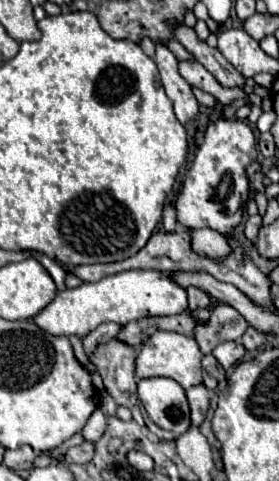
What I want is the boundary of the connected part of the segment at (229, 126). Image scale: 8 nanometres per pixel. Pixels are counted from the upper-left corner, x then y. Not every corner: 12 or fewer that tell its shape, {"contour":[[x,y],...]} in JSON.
{"contour":[[210,123],[176,201],[186,229],[228,235],[248,197],[256,139]]}

